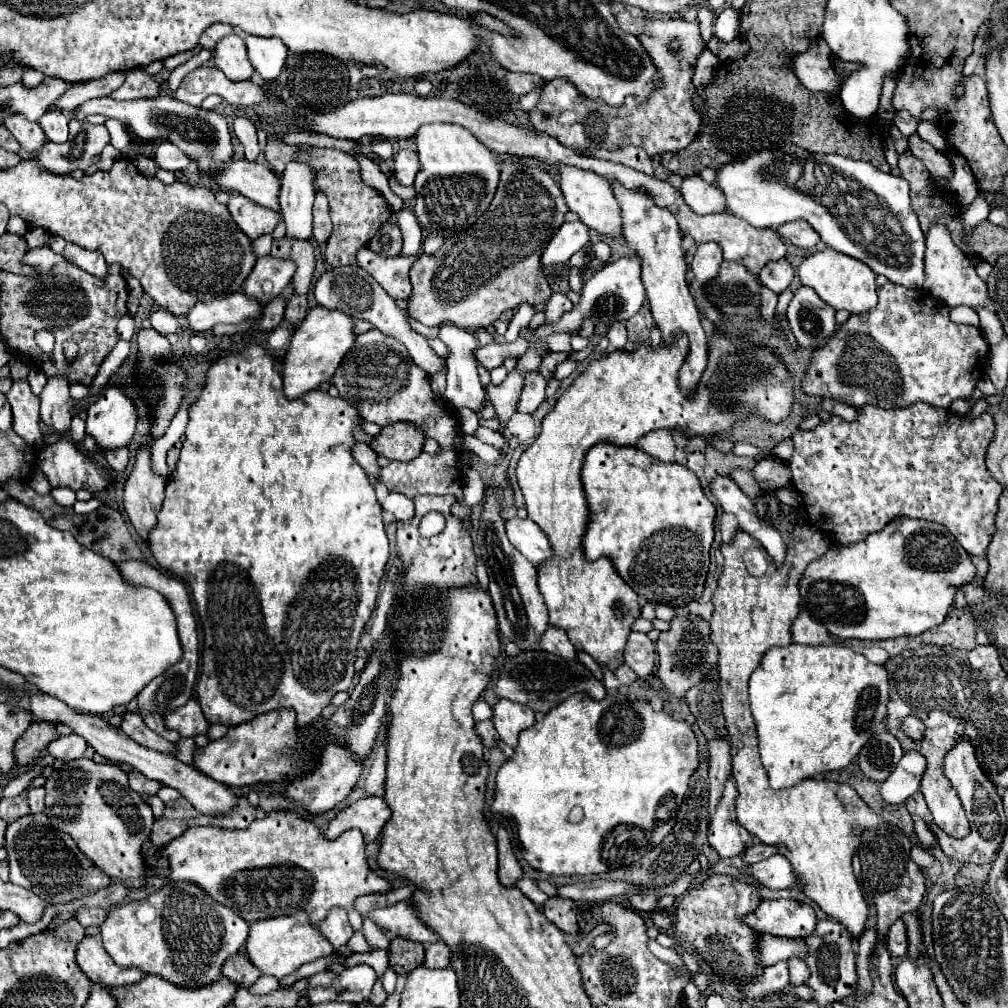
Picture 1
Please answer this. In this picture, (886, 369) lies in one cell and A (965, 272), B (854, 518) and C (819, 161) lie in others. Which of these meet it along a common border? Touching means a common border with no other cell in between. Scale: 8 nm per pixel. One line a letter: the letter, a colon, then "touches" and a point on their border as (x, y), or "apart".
A: touches (935, 297)
B: touches (903, 407)
C: touches (904, 286)

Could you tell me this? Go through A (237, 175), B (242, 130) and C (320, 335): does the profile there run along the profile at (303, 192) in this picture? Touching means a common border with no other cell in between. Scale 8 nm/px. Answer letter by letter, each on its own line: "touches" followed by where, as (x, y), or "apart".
A: touches (278, 195)
B: apart
C: apart

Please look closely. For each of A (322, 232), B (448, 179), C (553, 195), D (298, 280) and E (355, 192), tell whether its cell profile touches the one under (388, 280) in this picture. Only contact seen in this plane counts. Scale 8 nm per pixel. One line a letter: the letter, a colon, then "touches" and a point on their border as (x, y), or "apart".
A: apart
B: apart
C: touches (409, 277)
D: apart
E: touches (356, 253)

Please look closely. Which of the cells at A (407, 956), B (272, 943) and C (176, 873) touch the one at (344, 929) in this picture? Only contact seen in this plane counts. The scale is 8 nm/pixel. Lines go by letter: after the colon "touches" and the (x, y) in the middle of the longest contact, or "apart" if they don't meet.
A: apart
B: touches (325, 939)
C: touches (331, 909)

